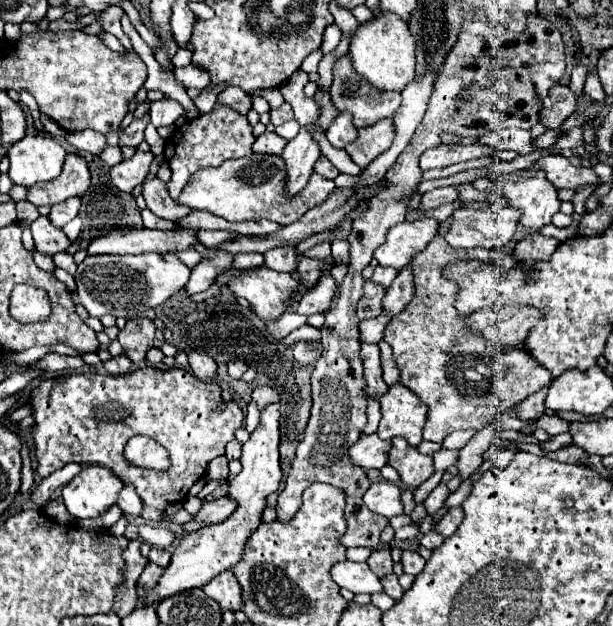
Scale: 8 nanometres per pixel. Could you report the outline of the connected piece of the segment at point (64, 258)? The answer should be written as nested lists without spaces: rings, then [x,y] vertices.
[[[58,252],[58,254],[52,256],[52,260],[54,260],[54,264],[56,264],[58,268],[64,268],[66,272],[70,272],[70,274],[74,276],[76,264],[74,264],[74,260],[72,260],[72,256],[70,256],[68,252]]]

